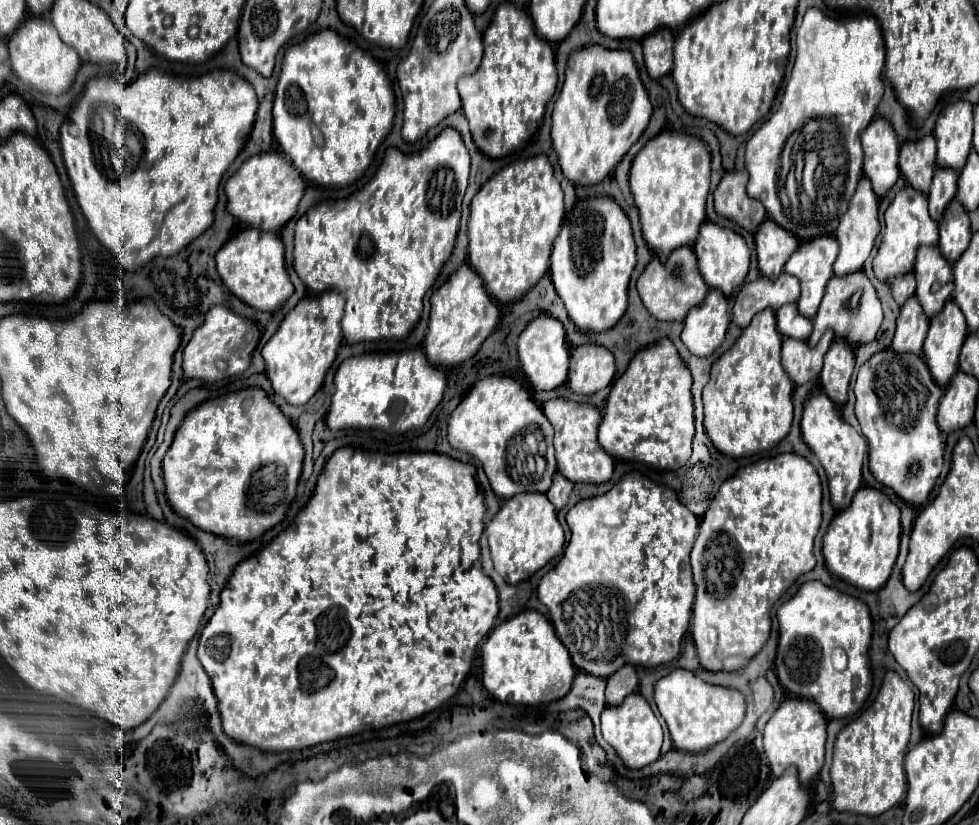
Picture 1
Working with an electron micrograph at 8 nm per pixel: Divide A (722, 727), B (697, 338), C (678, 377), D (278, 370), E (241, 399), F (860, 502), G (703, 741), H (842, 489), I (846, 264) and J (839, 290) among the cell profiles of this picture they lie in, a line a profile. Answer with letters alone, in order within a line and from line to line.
A G
B
C
D
E
F
H
I
J

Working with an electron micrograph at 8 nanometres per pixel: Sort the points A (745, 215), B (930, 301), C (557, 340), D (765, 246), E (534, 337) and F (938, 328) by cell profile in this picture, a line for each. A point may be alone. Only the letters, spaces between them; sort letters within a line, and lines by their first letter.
A
B
C E
D
F

